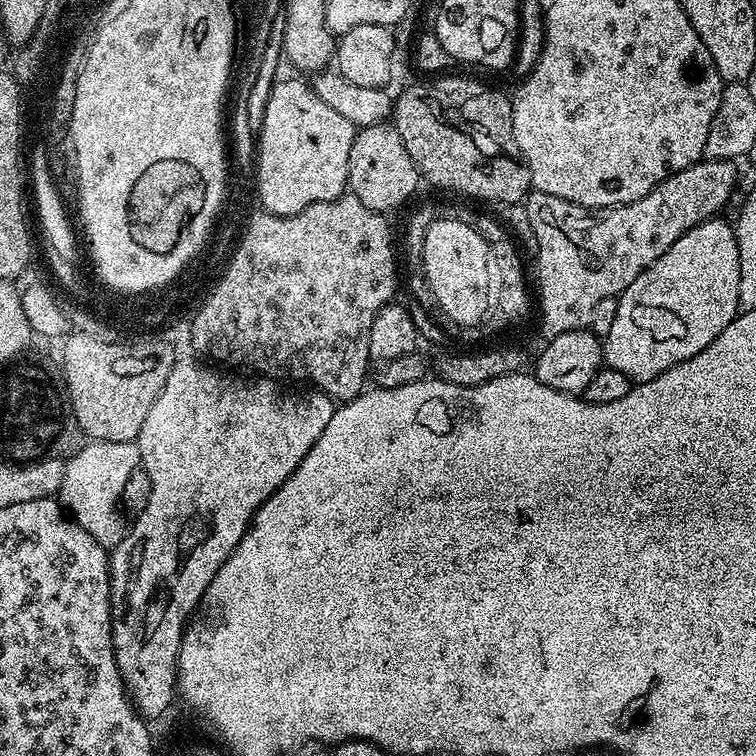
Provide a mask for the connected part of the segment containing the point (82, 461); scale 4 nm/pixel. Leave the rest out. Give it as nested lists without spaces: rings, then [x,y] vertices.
[[[92,440],[85,443],[78,454],[74,454],[64,464],[64,477],[60,483],[58,499],[70,513],[71,519],[82,526],[106,550],[115,548],[126,531],[126,520],[122,515],[120,495],[126,478],[141,467],[139,443],[106,442]]]

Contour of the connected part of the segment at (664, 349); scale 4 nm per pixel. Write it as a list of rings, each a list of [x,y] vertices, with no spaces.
[[[713,218],[686,230],[662,258],[658,258],[618,297],[618,314],[614,314],[614,326],[610,334],[603,337],[604,364],[626,374],[633,382],[658,378],[666,370],[694,358],[710,342],[726,330],[741,311],[738,298],[740,263],[738,262],[738,242],[736,229],[724,218]]]

